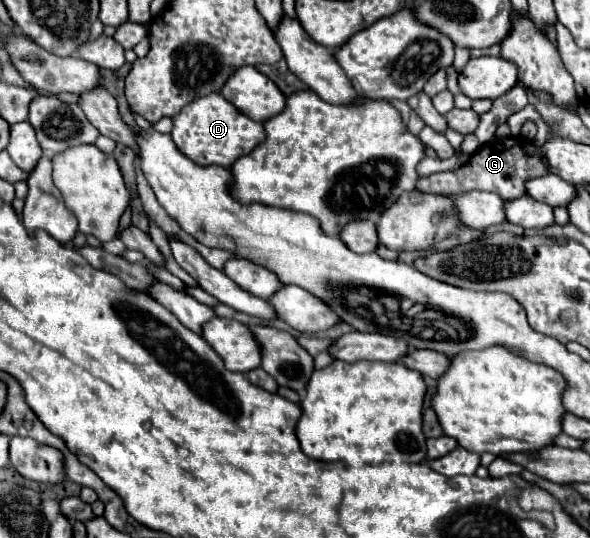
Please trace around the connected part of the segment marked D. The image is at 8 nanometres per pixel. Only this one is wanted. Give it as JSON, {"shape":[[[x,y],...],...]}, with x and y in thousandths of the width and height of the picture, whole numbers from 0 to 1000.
{"shape":[[[371,171],[341,178],[317,193],[297,219],[290,242],[293,264],[300,275],[320,290],[337,309],[378,309],[392,312],[395,301],[425,279],[432,279],[449,260],[446,230],[425,223],[412,208],[405,208],[388,186],[381,186]]]}

